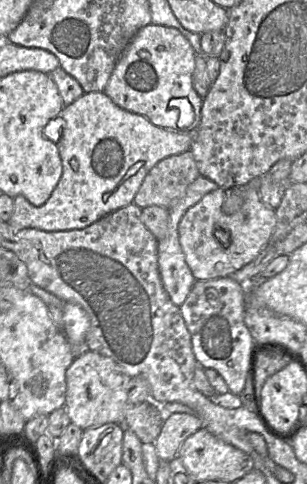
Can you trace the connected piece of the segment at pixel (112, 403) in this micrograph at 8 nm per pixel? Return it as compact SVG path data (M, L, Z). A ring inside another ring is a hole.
M88 350L75 357L65 373L64 408L71 423L82 430L116 423L133 431L142 443L154 443L161 432L166 415L160 406L163 404L157 404L150 399L139 404L130 404L126 393L128 378L129 376L117 363L97 352Z

